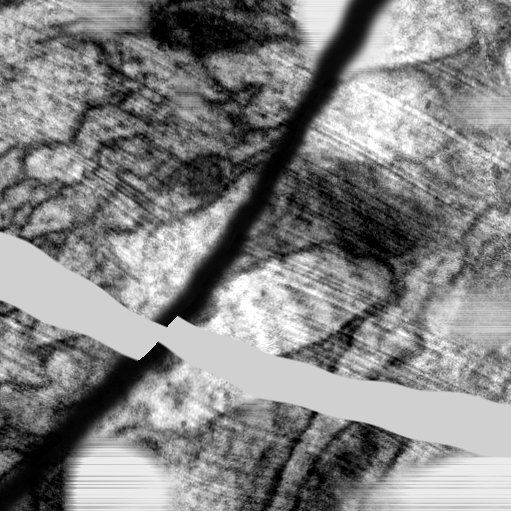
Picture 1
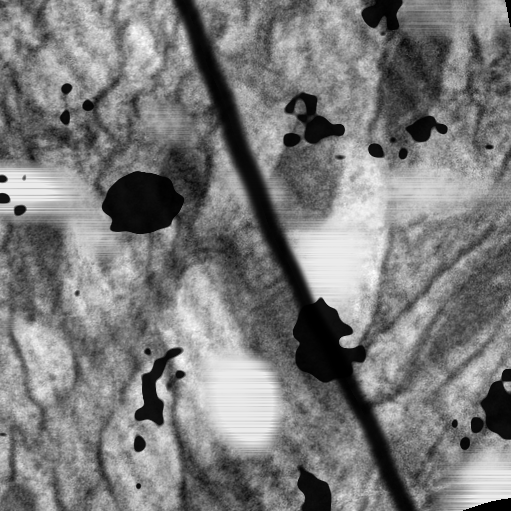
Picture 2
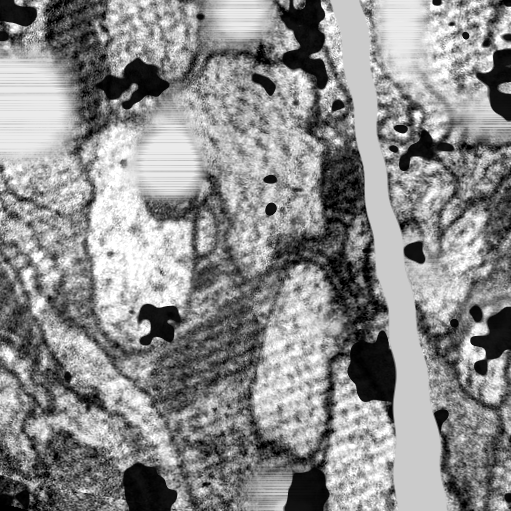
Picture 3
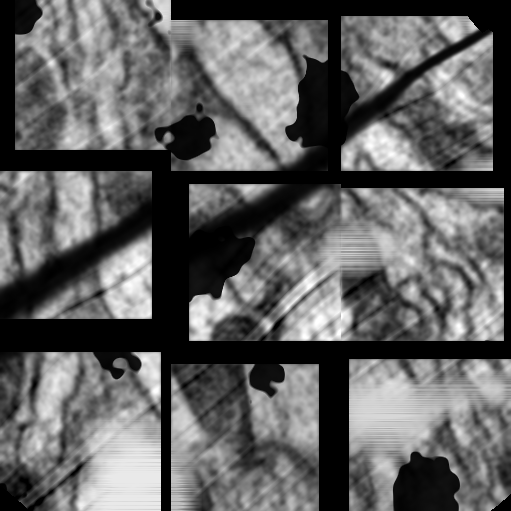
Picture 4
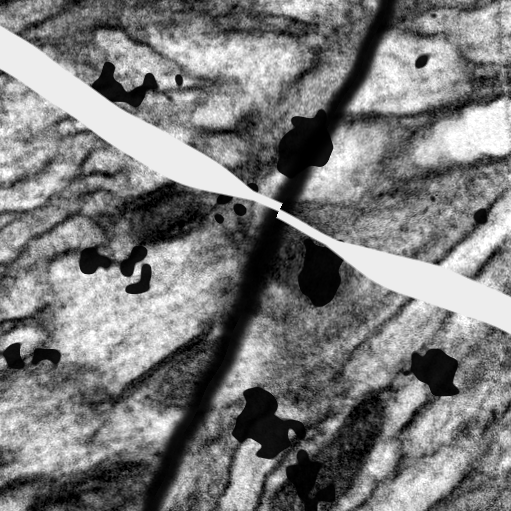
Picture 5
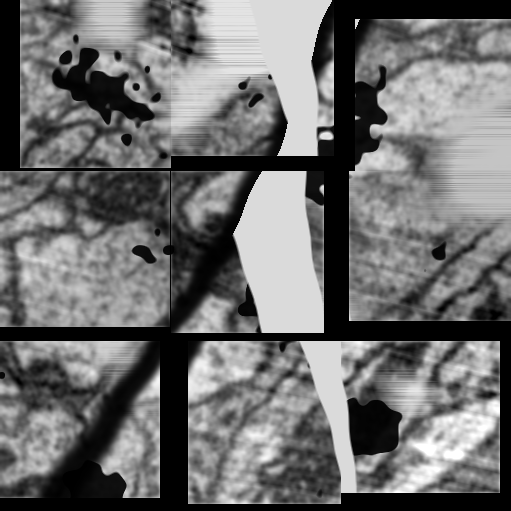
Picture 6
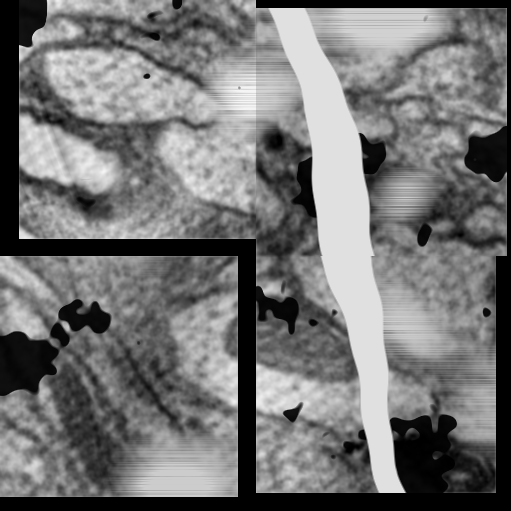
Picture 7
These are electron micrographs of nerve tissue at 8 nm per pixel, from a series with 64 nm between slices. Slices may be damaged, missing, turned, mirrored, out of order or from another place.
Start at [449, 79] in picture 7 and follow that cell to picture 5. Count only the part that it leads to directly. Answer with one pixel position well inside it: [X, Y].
[129, 68]

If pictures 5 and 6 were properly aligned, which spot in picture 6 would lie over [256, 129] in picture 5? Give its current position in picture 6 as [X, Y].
[206, 137]

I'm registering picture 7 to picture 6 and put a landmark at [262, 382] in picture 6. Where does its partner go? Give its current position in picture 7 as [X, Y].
[163, 389]

